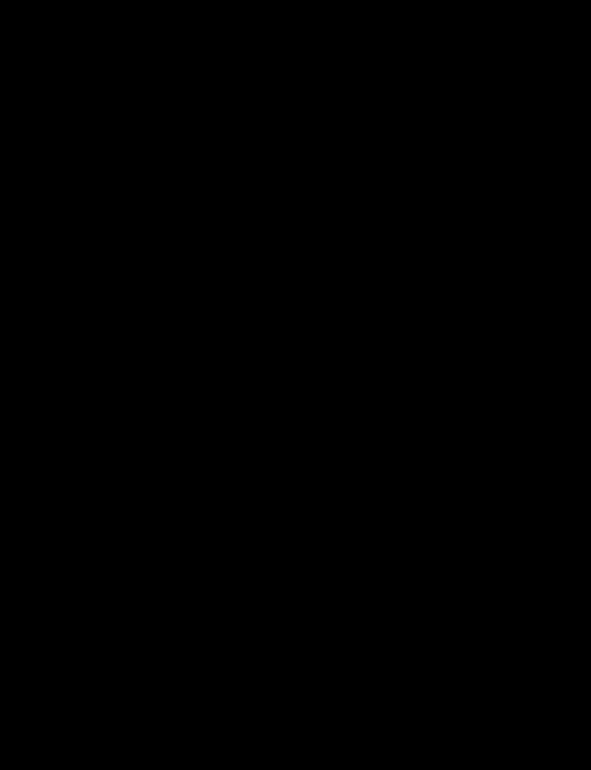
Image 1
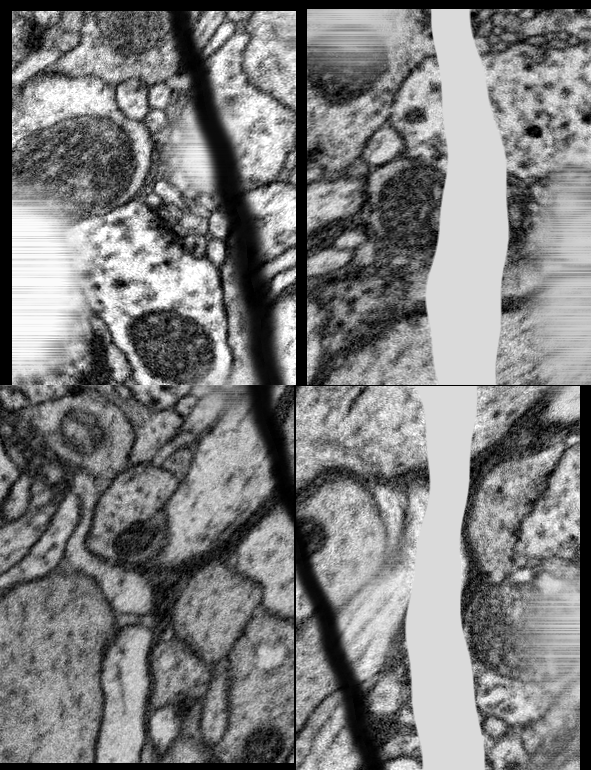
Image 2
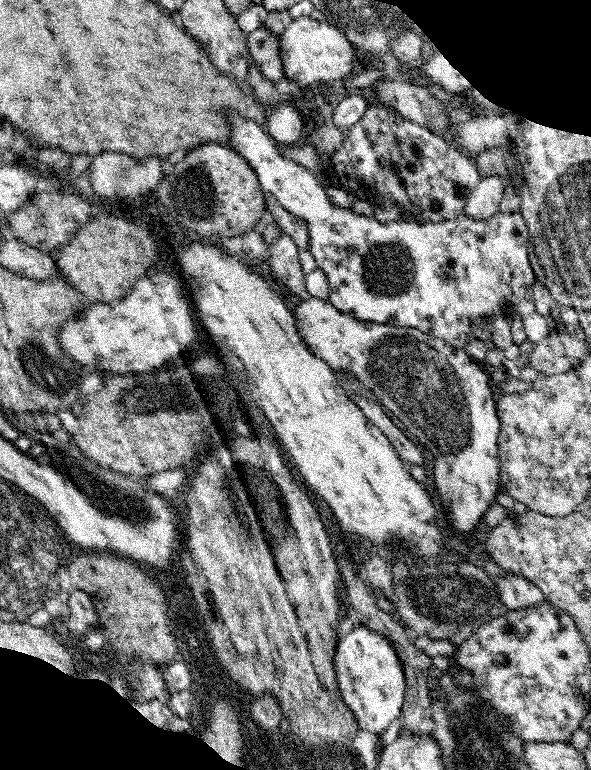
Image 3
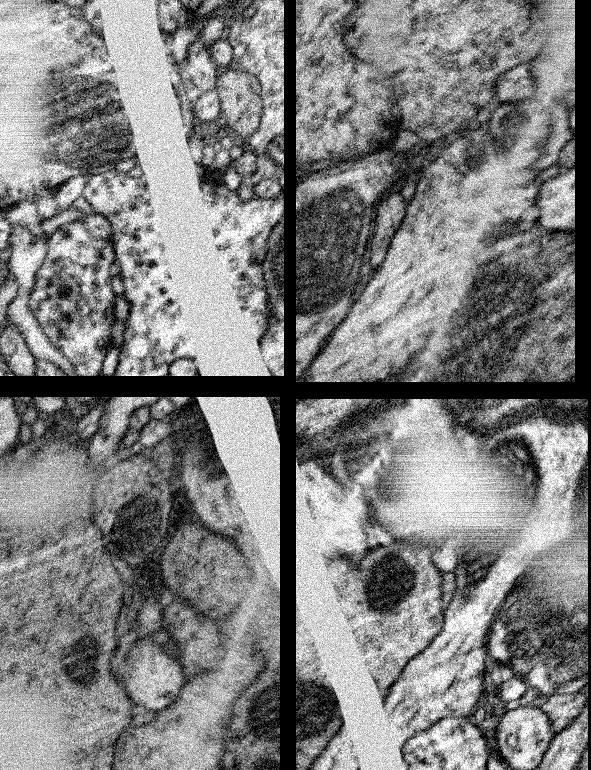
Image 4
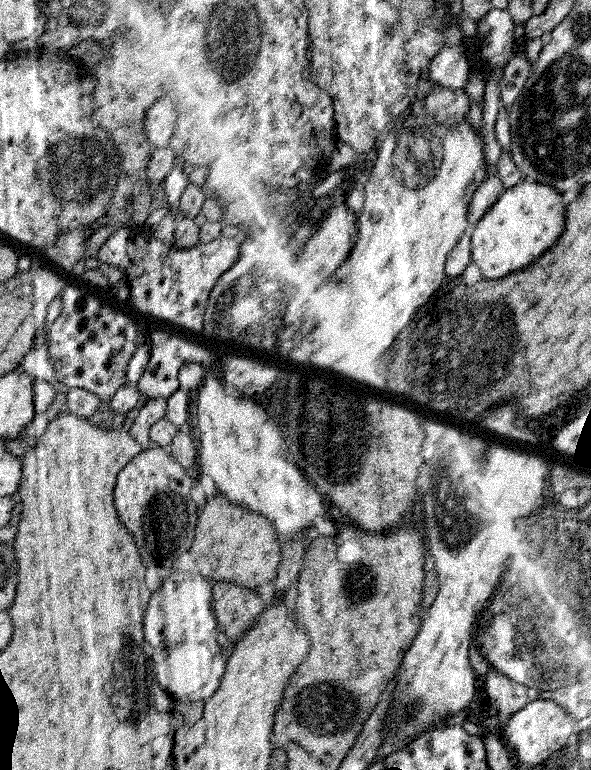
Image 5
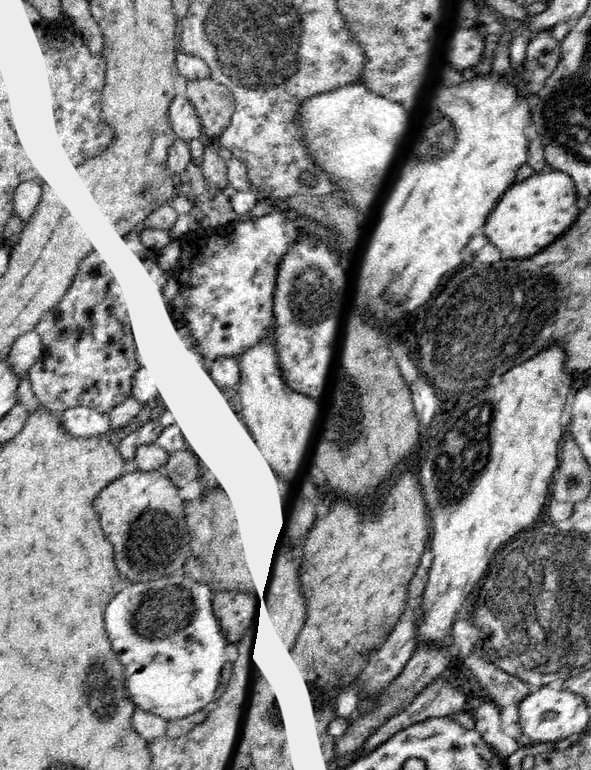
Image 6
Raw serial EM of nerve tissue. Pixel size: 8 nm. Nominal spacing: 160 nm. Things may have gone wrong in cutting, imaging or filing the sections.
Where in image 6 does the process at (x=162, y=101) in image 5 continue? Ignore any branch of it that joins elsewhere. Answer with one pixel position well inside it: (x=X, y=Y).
(x=185, y=123)

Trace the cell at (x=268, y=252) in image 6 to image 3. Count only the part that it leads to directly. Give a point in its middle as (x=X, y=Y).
(x=437, y=281)

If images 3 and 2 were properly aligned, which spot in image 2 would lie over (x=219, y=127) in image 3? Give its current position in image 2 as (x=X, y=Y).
(x=74, y=533)

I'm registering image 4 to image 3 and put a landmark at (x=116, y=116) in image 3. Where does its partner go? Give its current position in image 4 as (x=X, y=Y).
(x=74, y=616)

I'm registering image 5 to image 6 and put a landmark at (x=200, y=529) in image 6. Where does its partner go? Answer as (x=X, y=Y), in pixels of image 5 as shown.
(x=203, y=507)

